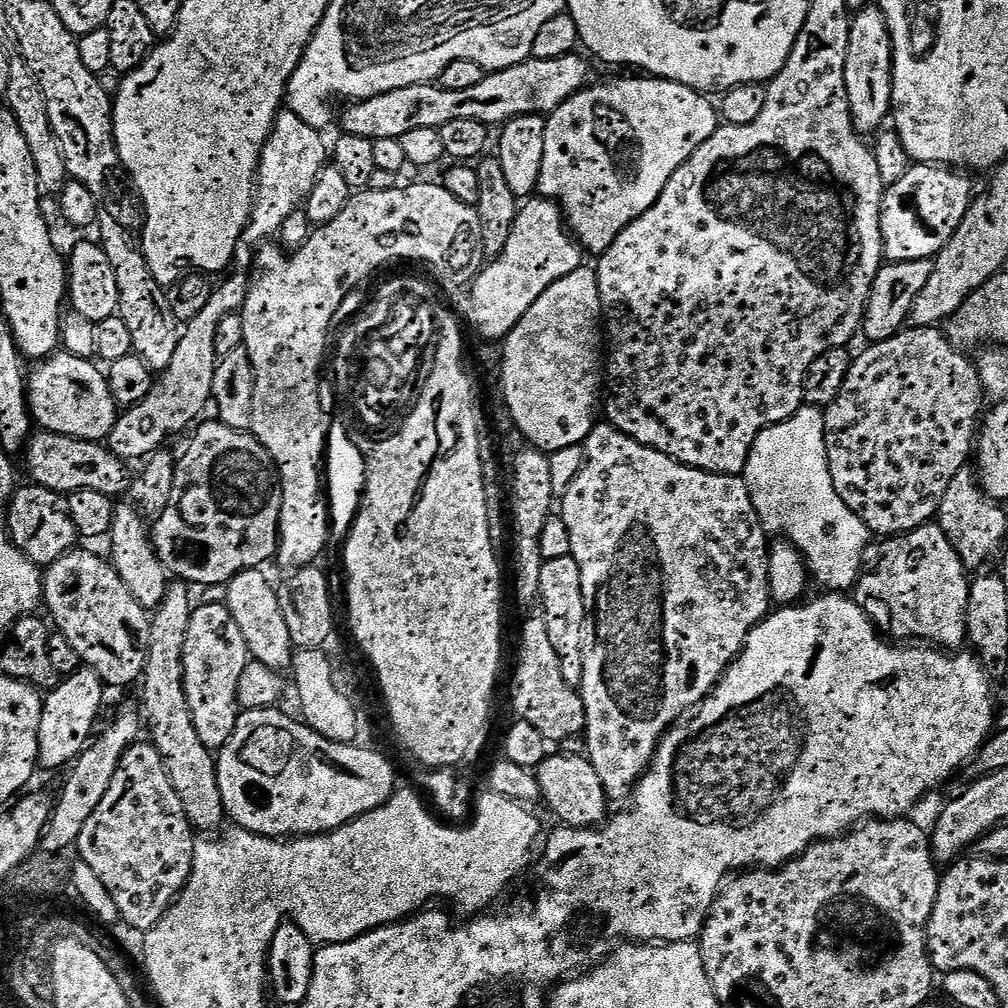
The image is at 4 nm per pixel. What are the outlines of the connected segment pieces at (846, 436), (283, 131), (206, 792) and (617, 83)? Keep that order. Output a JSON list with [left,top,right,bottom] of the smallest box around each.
[[823,334,986,538],[232,110,328,269],[142,582,226,834],[538,74,718,254]]

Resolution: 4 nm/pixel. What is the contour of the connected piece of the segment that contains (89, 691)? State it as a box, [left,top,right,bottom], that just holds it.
[38,666,106,768]

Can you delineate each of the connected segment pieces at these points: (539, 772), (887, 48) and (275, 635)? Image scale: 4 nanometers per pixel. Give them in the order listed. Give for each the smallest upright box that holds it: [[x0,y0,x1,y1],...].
[[534,754,609,828],[845,7,892,132],[225,569,293,670]]

